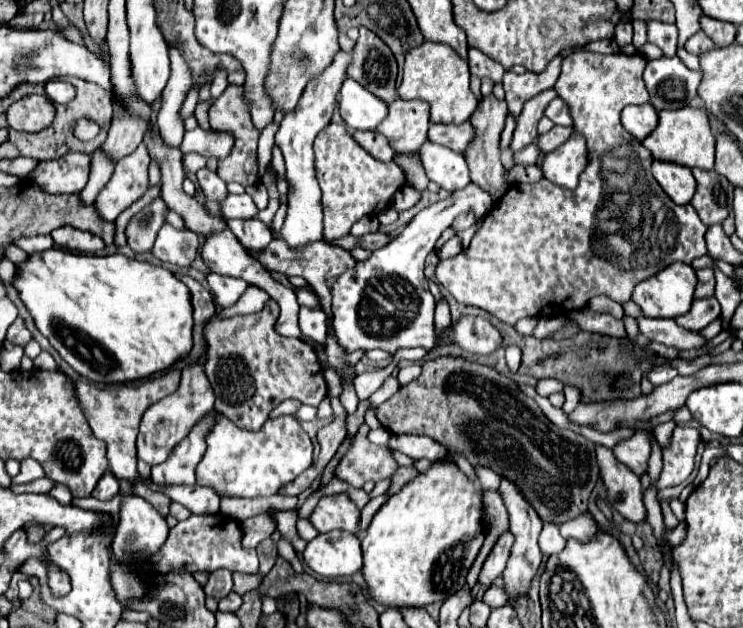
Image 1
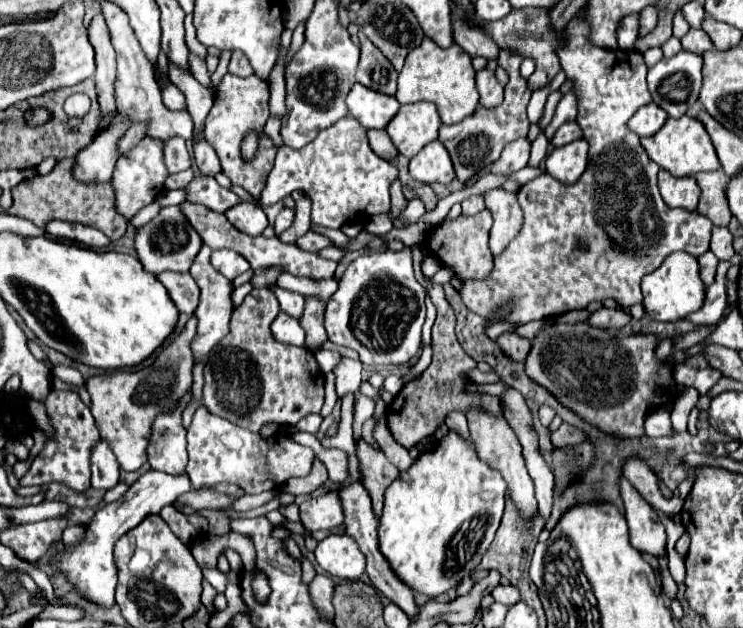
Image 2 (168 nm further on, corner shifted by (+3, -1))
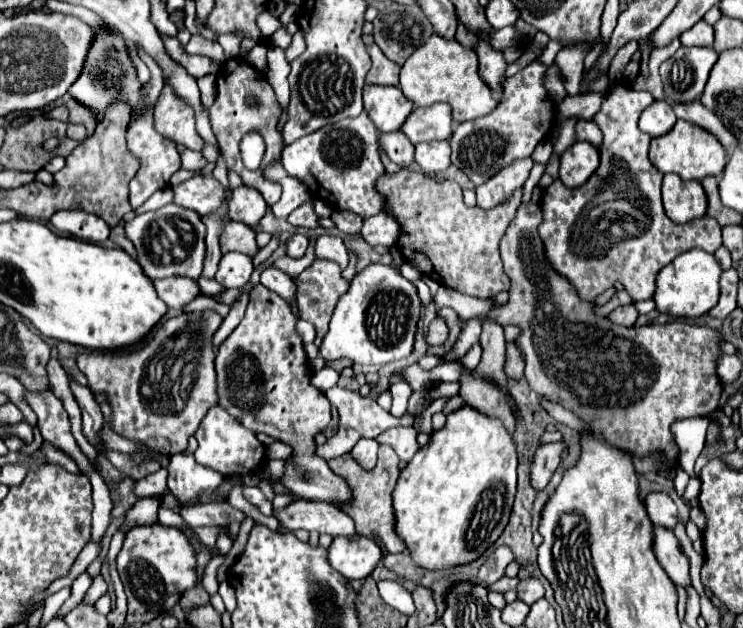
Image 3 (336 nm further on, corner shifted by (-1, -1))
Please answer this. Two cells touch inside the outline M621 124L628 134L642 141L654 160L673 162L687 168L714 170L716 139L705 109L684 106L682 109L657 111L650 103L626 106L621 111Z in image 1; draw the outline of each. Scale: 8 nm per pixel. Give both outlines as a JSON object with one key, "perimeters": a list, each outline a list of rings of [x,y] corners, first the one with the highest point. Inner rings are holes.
{"perimeters":[[[[650,103],[630,105],[621,111],[620,119],[628,134],[643,141],[657,127],[659,113]]],[[[684,106],[682,109],[660,110],[657,127],[642,144],[649,149],[654,160],[673,162],[687,168],[714,170],[716,139],[705,109]]]]}

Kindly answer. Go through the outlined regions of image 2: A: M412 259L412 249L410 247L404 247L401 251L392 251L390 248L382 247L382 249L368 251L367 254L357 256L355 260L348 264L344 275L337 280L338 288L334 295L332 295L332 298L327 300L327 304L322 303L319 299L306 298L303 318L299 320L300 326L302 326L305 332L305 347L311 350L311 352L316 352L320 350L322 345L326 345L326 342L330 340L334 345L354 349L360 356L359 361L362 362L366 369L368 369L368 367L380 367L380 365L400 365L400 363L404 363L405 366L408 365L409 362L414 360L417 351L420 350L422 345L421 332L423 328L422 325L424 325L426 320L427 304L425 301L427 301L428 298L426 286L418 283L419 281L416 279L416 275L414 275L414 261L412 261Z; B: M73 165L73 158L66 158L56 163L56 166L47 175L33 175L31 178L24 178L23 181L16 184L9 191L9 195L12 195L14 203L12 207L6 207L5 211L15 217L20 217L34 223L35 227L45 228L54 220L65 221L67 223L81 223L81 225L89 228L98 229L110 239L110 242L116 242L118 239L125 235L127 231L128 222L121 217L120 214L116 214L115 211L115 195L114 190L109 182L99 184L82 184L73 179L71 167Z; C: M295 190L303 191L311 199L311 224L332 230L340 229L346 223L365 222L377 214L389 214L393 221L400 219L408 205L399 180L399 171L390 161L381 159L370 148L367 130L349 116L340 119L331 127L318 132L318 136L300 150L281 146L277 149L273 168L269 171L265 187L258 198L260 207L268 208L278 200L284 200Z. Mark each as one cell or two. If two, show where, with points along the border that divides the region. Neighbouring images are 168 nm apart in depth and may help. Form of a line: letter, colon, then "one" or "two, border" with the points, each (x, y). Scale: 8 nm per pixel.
A: two, border (325, 304), (323, 327), (328, 339)
B: one
C: two, border (398, 179), (390, 186), (389, 213)

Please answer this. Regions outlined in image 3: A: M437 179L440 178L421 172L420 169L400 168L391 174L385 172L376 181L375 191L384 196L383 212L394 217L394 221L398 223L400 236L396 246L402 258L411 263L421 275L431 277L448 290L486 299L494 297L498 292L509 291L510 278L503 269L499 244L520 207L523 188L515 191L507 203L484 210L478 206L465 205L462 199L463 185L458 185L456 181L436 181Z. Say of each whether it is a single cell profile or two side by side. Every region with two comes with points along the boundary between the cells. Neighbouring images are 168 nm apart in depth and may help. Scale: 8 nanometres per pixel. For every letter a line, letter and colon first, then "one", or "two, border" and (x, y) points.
A: one

